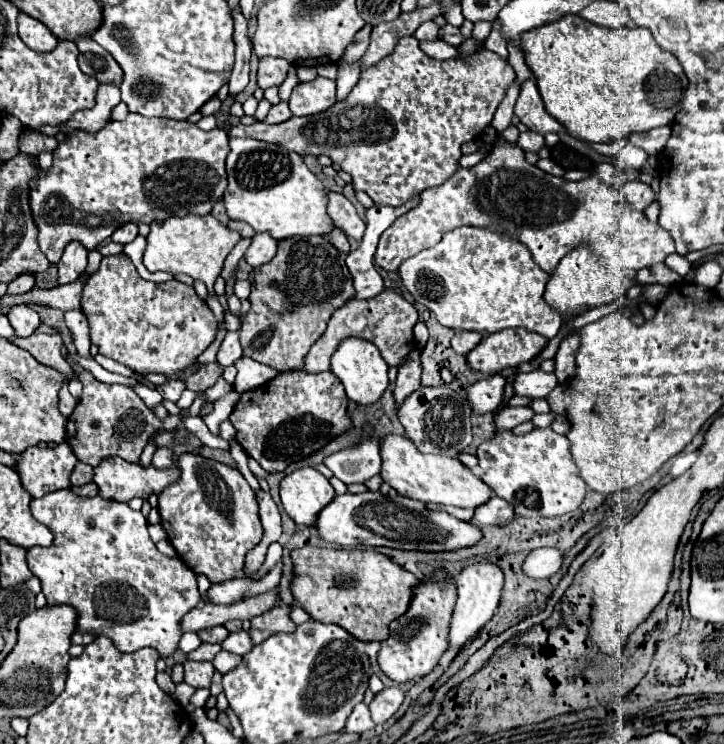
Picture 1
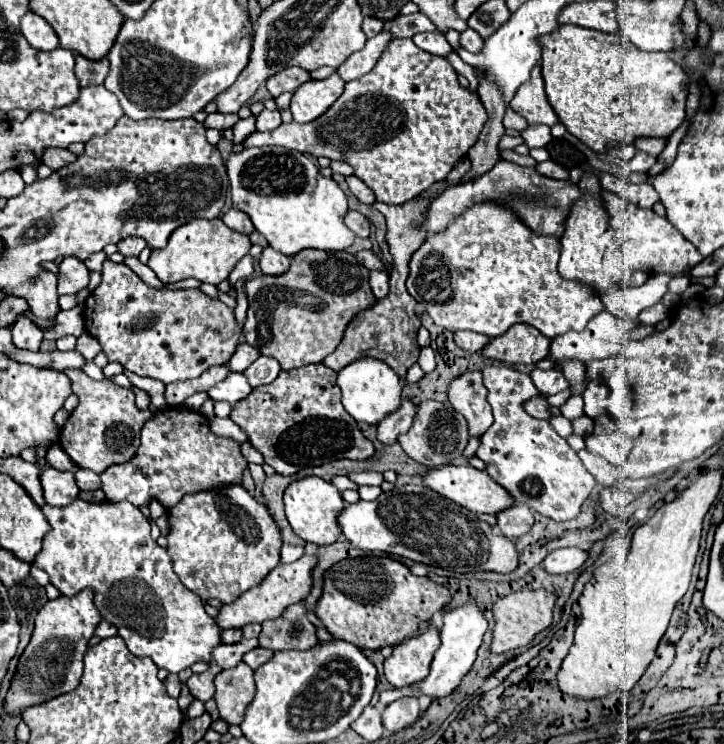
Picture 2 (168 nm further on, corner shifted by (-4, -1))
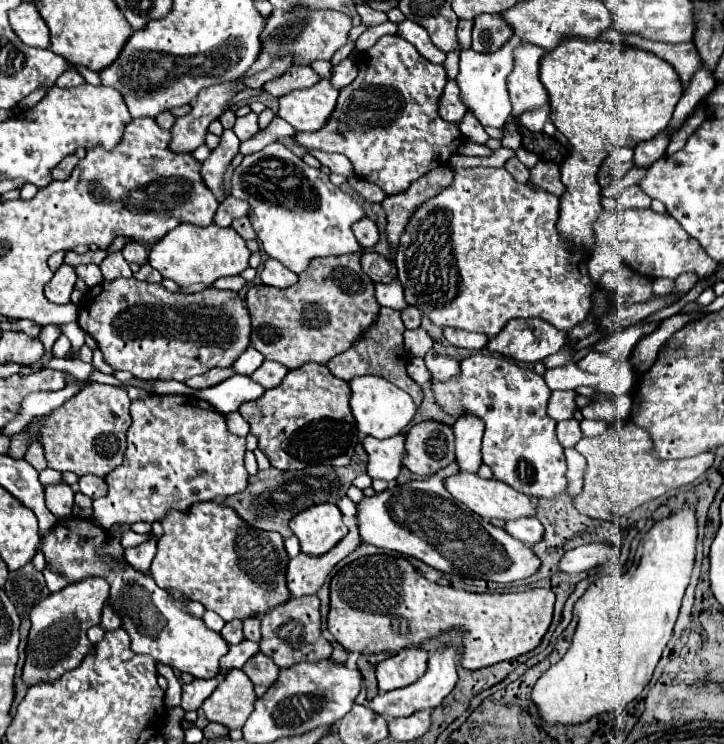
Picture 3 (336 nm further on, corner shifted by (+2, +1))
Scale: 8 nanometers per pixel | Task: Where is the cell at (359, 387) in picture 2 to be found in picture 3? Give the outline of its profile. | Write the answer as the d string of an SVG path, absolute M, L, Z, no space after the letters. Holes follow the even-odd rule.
M376 375L354 377L352 381L348 381L348 389L350 389L350 409L356 419L356 427L366 435L372 435L378 439L392 437L400 433L416 413L416 405L410 399L410 395L382 377L376 377Z

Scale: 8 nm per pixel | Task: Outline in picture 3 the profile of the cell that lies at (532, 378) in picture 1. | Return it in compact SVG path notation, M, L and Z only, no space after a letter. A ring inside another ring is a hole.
M568 363L564 367L554 367L546 369L544 381L552 391L566 391L566 389L576 389L580 385L596 387L598 385L598 375L586 373L576 367L576 363Z

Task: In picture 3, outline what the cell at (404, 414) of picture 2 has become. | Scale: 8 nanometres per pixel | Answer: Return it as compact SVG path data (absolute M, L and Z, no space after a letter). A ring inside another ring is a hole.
M398 433L398 437L388 437L388 439L376 439L376 437L366 437L364 443L378 443L368 449L368 475L372 479L382 479L382 481L392 481L398 477L400 467L402 467L402 453L396 443L404 443L406 433Z

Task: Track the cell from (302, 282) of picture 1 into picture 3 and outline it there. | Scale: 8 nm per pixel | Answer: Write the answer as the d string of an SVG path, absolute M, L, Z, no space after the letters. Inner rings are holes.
M340 255L326 259L312 259L308 271L298 275L296 285L288 289L276 289L270 285L248 285L246 305L252 317L252 341L266 359L278 361L288 369L296 369L308 361L328 363L334 355L346 351L362 331L370 327L370 323L378 315L378 301L374 297L374 281L360 269L360 255Z

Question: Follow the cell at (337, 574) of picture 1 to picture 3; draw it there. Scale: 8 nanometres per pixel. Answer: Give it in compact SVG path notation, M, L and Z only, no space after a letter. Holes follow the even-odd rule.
M368 555L344 565L330 581L330 611L328 631L348 651L380 653L398 651L404 647L420 645L424 639L436 635L442 629L456 627L464 633L462 643L462 667L482 669L504 659L516 659L532 651L544 637L552 623L554 593L550 589L528 589L520 593L468 593L452 587L442 587L416 573L416 569L404 557Z

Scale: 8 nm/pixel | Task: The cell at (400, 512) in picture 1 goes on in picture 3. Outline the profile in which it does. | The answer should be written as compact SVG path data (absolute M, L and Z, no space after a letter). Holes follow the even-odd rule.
M446 467L434 477L408 481L394 485L372 497L364 497L358 503L358 533L364 543L398 551L406 557L416 557L422 563L460 577L486 579L498 583L512 583L530 577L540 559L534 551L514 537L508 537L504 529L490 525L490 521L472 513L466 505L460 505L444 487L442 479L450 473Z

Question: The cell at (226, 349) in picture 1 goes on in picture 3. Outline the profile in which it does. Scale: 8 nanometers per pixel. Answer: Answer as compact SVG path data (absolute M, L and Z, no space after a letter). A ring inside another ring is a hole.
M248 347L248 349L238 357L238 361L232 363L232 369L234 369L234 373L248 375L248 373L252 373L254 369L258 369L258 367L262 365L262 361L264 361L264 355L258 353L256 349Z

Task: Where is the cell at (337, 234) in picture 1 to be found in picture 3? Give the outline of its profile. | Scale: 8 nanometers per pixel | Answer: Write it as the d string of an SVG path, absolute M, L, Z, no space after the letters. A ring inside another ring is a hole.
M364 251L360 263L362 263L364 273L366 273L372 281L390 283L390 281L396 277L396 269L394 269L394 265L392 265L388 259L384 259L380 253Z

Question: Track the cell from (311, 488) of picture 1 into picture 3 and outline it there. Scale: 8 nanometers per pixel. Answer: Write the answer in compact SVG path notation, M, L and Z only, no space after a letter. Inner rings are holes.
M332 503L304 509L304 513L292 517L290 529L298 537L302 553L308 555L324 555L348 533L340 509Z

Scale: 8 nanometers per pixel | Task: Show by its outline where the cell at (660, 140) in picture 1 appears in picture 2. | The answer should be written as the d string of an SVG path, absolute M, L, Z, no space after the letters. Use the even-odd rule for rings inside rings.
M640 137L634 141L634 147L638 151L644 151L648 155L660 155L664 149L666 141L664 139L656 139L656 137Z

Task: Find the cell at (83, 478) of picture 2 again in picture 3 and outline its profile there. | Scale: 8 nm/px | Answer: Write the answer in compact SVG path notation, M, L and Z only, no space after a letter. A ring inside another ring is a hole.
M84 475L84 477L80 477L80 479L78 479L78 489L80 489L84 495L92 497L92 499L104 497L106 491L108 491L104 479L100 479L100 477L96 477L96 475Z

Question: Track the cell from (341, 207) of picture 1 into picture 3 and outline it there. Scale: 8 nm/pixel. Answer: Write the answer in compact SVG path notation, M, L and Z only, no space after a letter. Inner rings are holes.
M368 217L356 221L356 225L352 225L352 231L354 231L354 237L358 239L358 243L364 245L366 249L376 245L376 241L378 241L378 227Z

